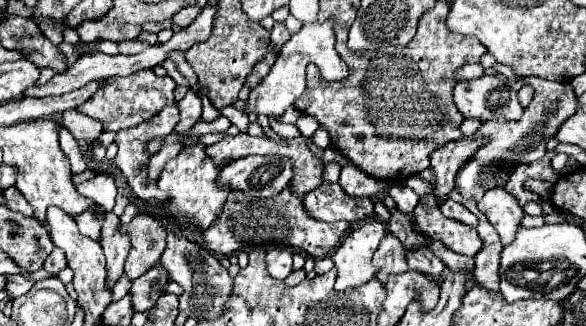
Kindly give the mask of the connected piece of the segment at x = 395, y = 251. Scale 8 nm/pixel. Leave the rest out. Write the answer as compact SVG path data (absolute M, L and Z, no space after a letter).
M389 233L373 255L373 263L377 265L377 279L385 285L391 273L405 271L405 247L399 243L399 239L395 239L395 235Z

